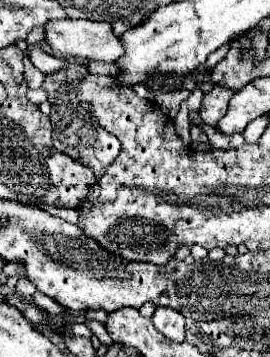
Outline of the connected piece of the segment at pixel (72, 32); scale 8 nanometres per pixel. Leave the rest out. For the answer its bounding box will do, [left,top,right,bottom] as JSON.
[44,19,124,63]

